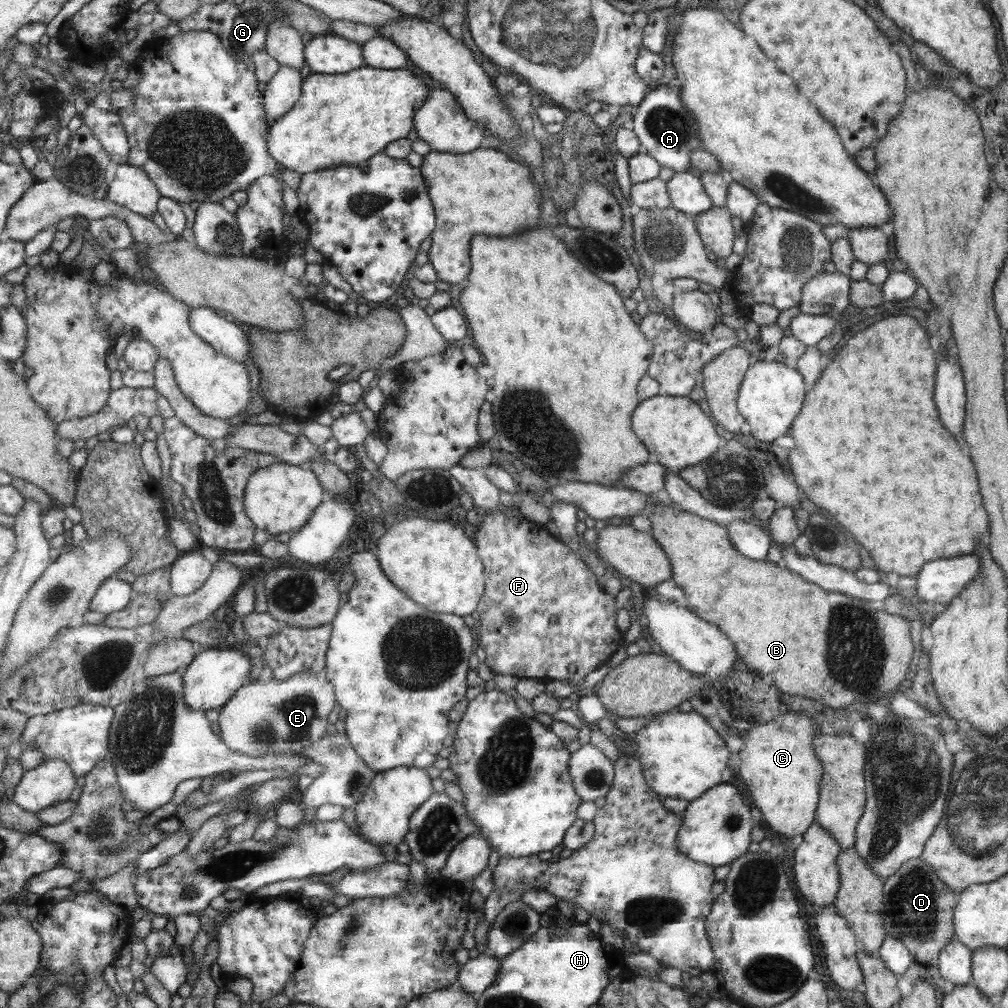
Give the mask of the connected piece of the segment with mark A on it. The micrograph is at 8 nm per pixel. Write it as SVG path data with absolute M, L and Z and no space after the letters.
M657 85L633 110L632 123L631 130L645 152L656 159L661 167L670 168L675 173L685 171L690 166L691 152L701 146L697 123L683 105L682 94L677 92L677 88Z

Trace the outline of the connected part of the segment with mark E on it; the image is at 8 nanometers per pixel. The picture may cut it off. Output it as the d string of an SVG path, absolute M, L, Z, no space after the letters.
M297 672L287 680L268 678L266 681L251 681L247 686L239 688L218 712L219 736L225 746L235 753L263 757L269 754L301 753L306 746L321 740L327 724L327 714L335 706L334 690L329 680L319 682L315 676L309 676L309 673L311 672Z

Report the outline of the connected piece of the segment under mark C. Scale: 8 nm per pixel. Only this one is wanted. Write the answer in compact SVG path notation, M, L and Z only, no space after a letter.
M784 711L772 721L753 726L743 738L743 748L739 752L739 778L749 790L749 798L753 792L753 804L759 808L762 819L774 830L787 838L798 840L814 822L818 807L818 791L822 783L822 763L811 750L811 742L819 733L819 728L804 712Z

